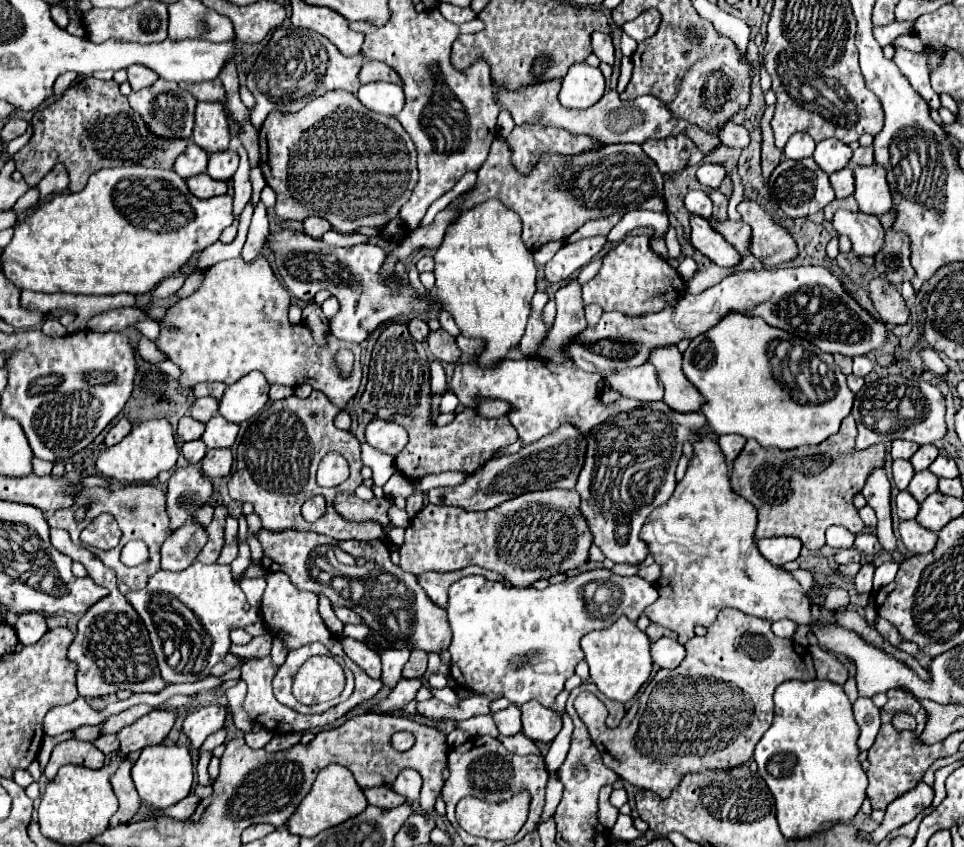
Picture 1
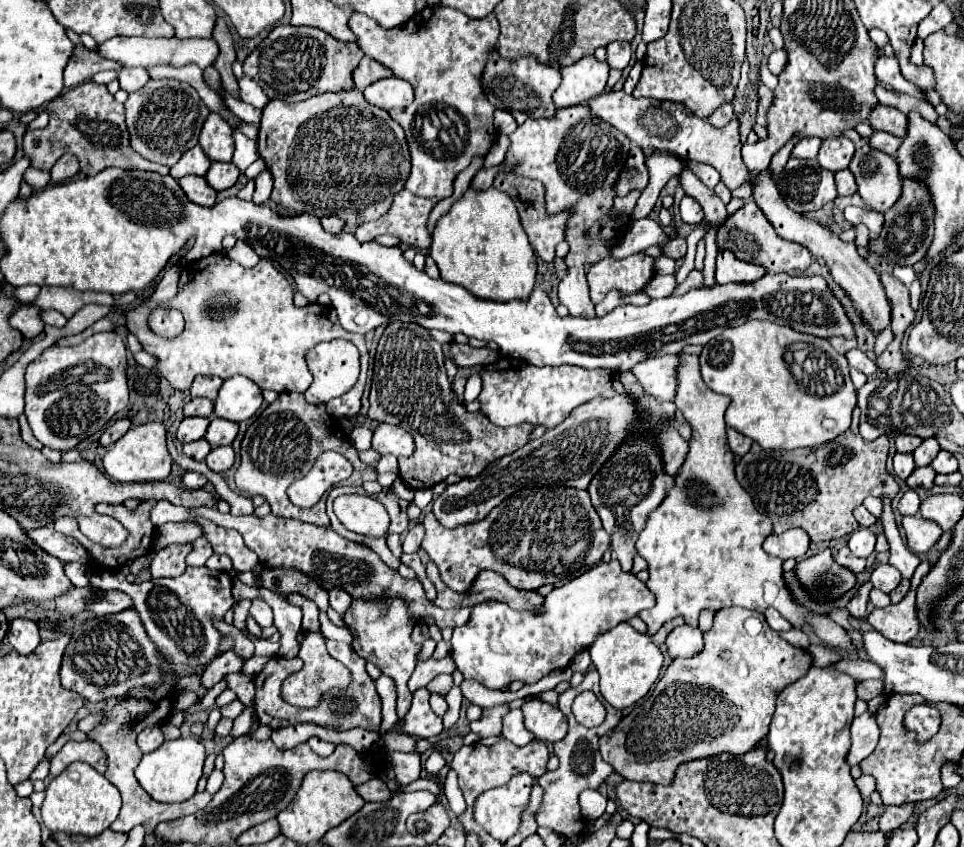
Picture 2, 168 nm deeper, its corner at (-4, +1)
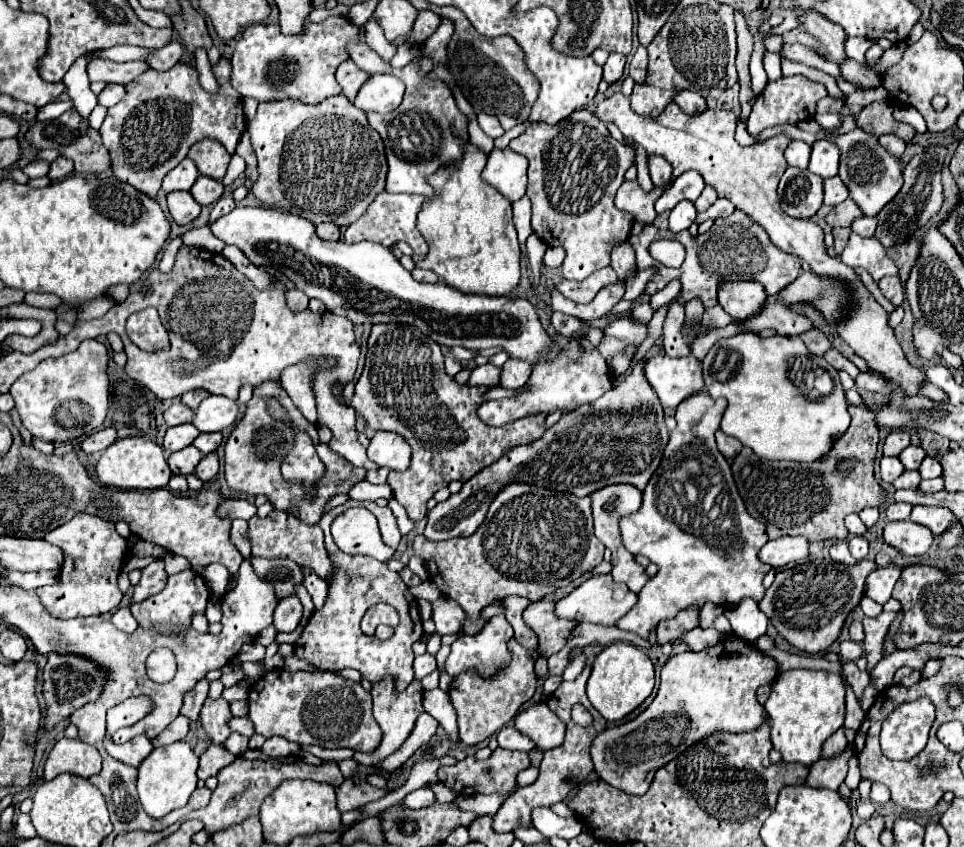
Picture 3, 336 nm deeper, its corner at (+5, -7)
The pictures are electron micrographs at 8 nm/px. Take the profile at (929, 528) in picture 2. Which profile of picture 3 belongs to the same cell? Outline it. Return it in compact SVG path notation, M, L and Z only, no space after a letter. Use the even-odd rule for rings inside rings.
M895 521L885 527L883 539L887 545L895 547L907 557L921 557L929 551L933 543L933 533L913 521Z

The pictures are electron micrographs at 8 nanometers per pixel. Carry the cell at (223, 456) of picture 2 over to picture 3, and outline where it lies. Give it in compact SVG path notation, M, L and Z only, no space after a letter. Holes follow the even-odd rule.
M209 453L209 455L205 455L205 457L201 459L201 463L197 465L195 475L197 475L203 483L207 483L207 481L211 481L211 479L217 475L217 471L219 471L217 453Z

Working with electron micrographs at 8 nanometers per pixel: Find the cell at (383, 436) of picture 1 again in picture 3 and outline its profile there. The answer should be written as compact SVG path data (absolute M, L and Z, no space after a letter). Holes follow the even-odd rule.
M377 431L367 447L367 455L379 467L405 471L411 465L411 447L397 433Z

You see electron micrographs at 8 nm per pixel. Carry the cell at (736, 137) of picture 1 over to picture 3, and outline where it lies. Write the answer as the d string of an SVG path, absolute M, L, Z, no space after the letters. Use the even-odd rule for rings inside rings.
M679 89L675 93L675 99L673 99L683 111L687 113L701 113L705 111L705 99L697 93L697 91L687 91L687 89Z

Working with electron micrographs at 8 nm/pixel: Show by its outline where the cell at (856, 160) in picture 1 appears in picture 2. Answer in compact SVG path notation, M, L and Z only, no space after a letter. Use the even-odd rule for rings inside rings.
M876 131L876 133L870 137L870 147L872 147L872 149L878 149L878 151L886 151L888 155L894 155L900 143L902 143L900 137L894 137L894 135L884 133L884 131Z

